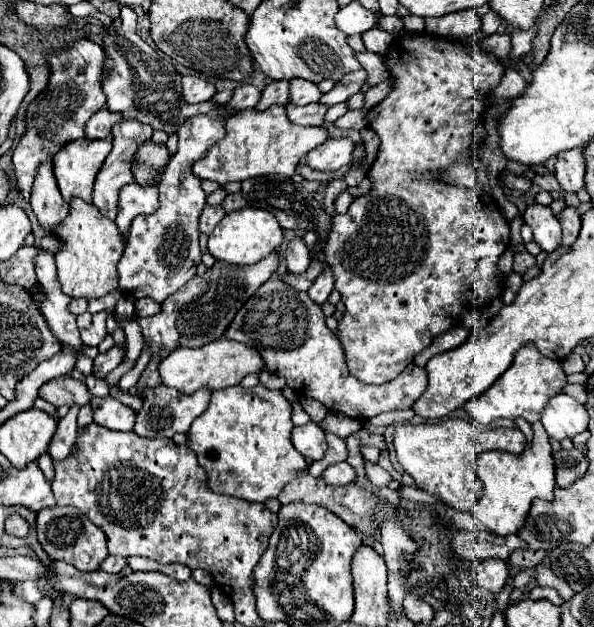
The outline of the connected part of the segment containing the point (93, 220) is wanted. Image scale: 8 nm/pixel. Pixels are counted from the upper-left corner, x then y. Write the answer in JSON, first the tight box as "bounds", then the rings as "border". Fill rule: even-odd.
{"bounds":[55,198,125,300],"border":[[[77,198],[71,202],[67,218],[55,232],[57,236],[61,236],[63,242],[63,248],[55,256],[55,262],[57,262],[59,282],[67,296],[95,300],[103,298],[111,290],[117,290],[119,286],[117,262],[123,256],[125,238],[113,220],[105,218],[93,204],[87,204]]]}

